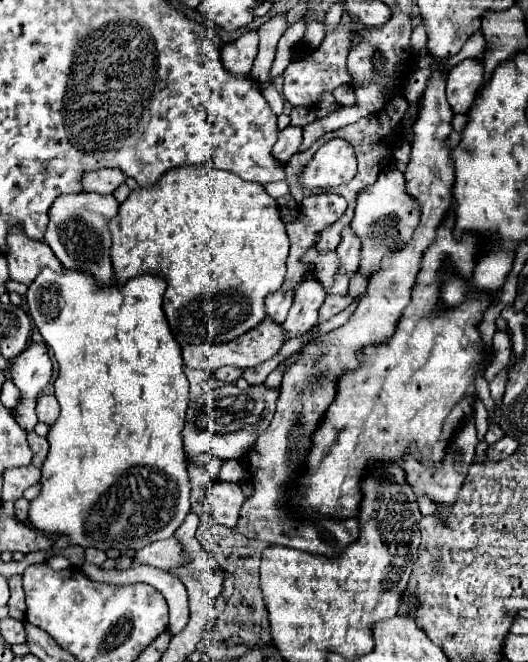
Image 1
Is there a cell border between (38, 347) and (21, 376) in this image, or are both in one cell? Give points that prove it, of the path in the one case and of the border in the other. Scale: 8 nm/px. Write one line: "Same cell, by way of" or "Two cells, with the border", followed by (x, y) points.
Same cell, by way of (33, 362)

